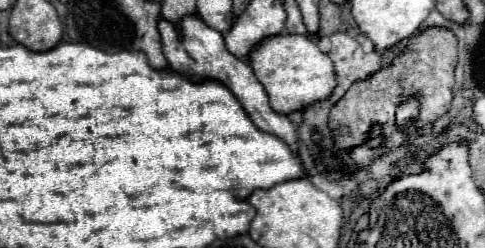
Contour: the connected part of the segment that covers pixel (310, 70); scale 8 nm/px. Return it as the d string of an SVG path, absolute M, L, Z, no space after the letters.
M277 34L263 38L249 52L249 64L257 80L263 84L271 108L279 114L289 114L293 110L305 108L315 100L327 98L337 84L329 56L321 52L313 40L299 34Z

